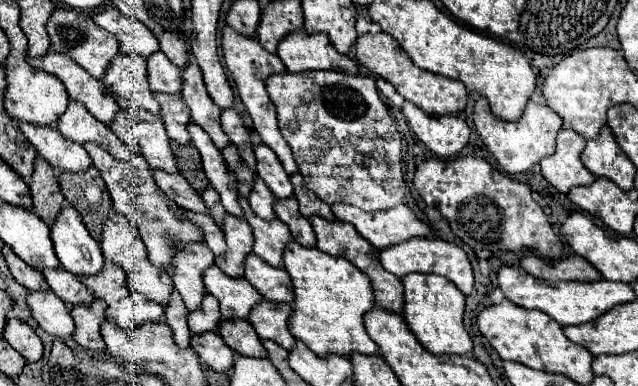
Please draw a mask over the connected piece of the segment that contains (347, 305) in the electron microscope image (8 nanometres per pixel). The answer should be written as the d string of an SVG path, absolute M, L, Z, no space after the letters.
M294 240L286 244L282 260L294 286L292 316L288 318L288 328L294 338L302 340L318 356L326 356L330 352L340 356L348 356L350 352L378 354L374 340L366 334L362 318L364 312L374 306L372 284L354 268L354 264L340 256L320 252L318 248L304 248Z

